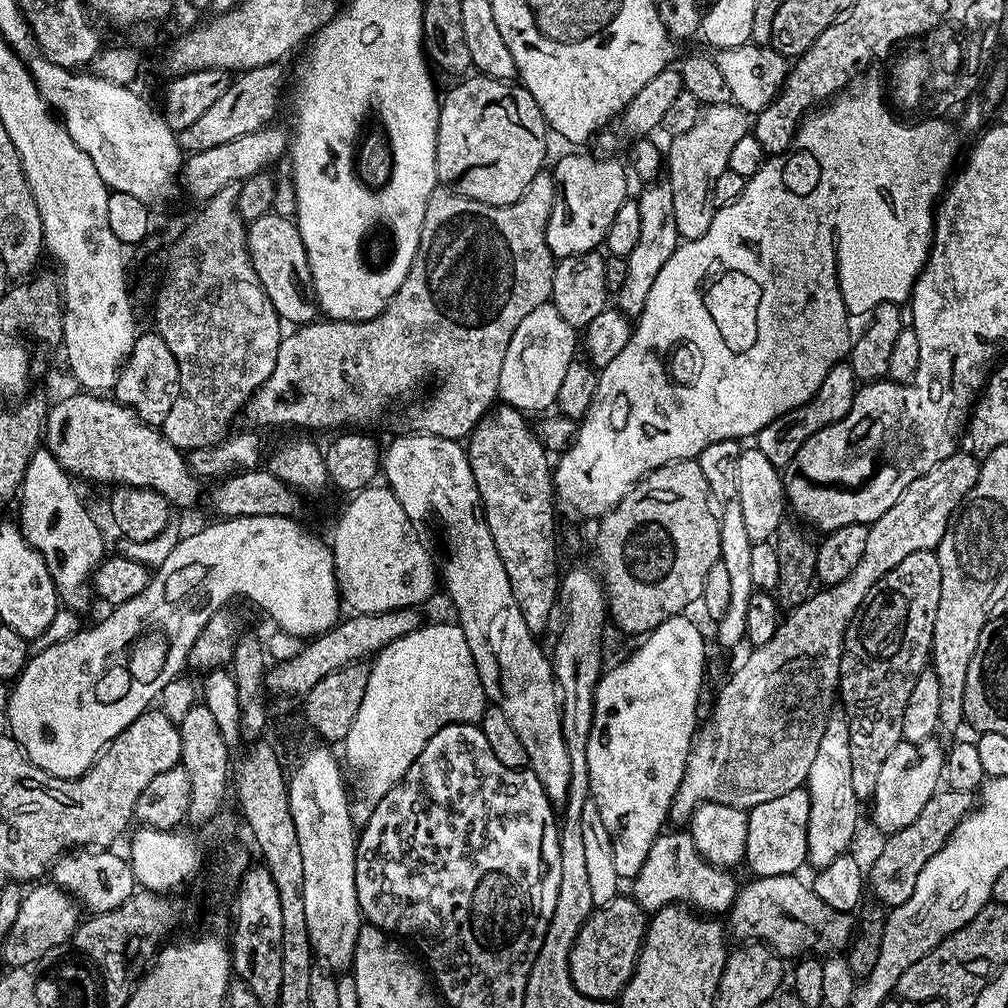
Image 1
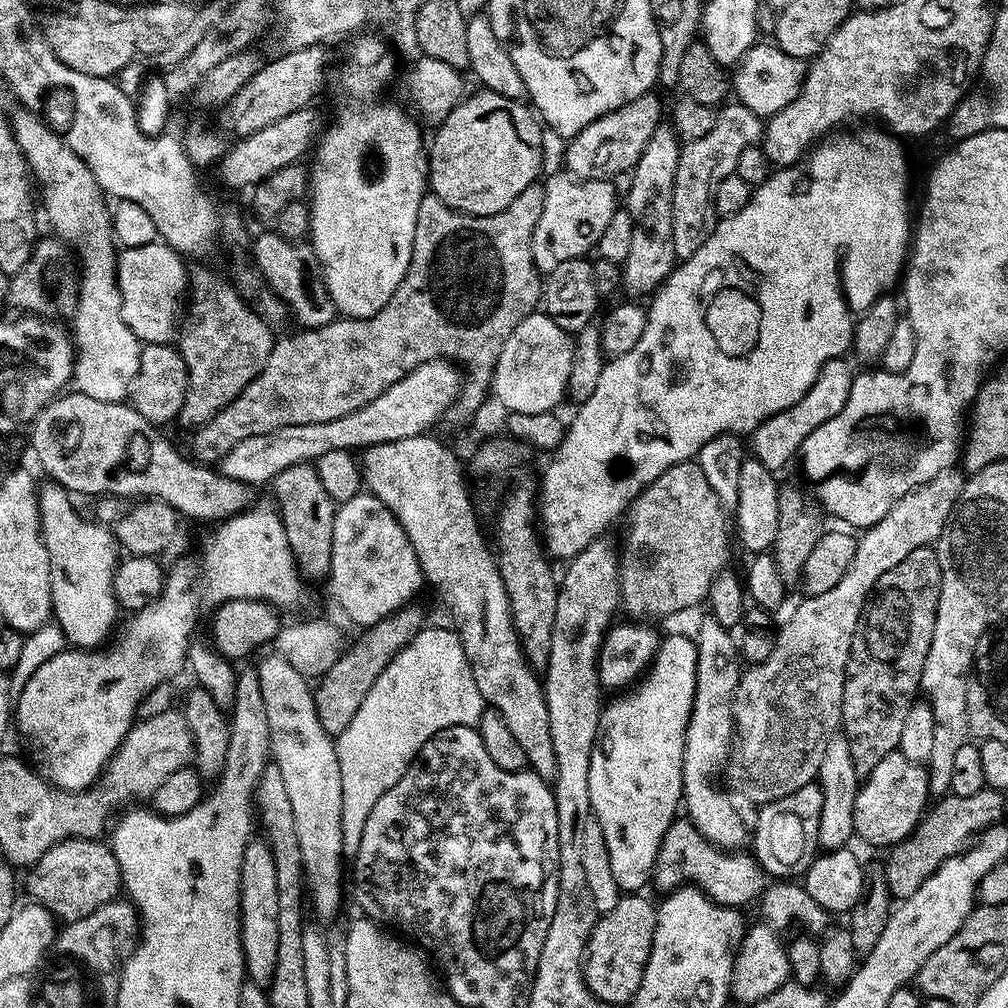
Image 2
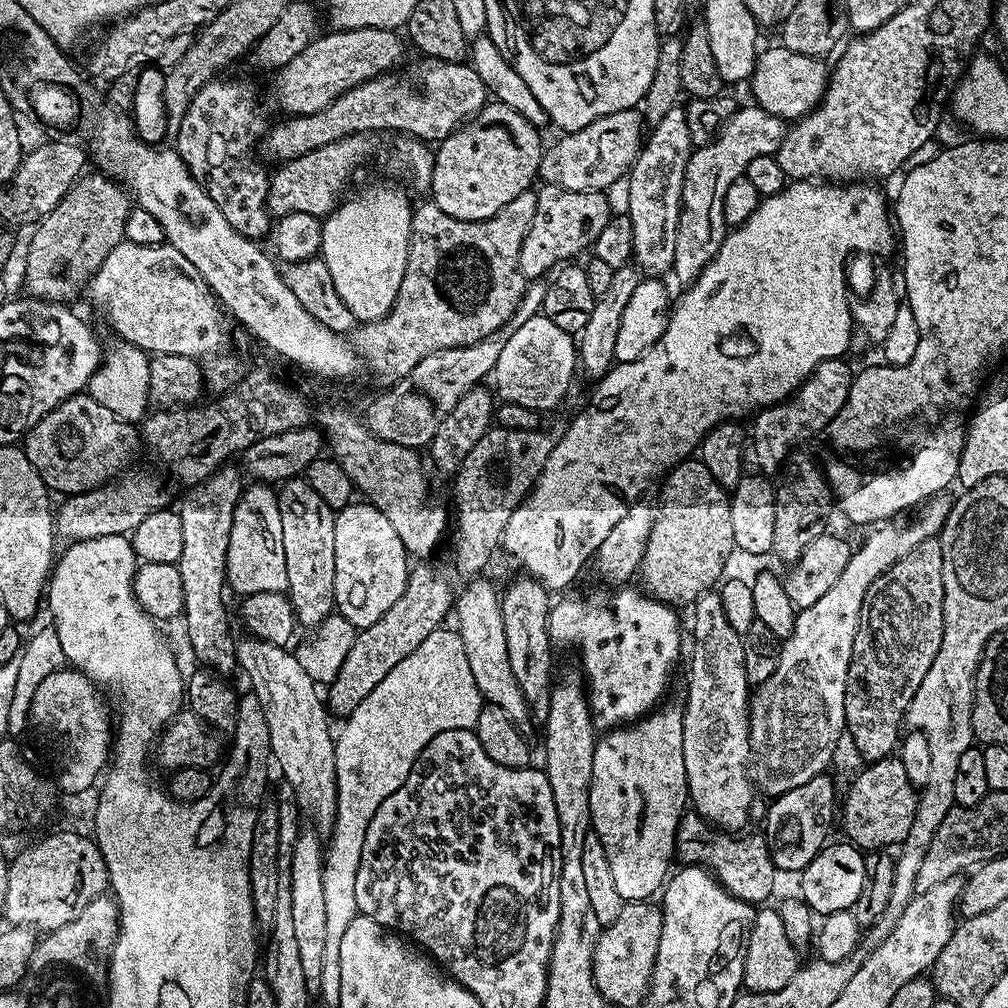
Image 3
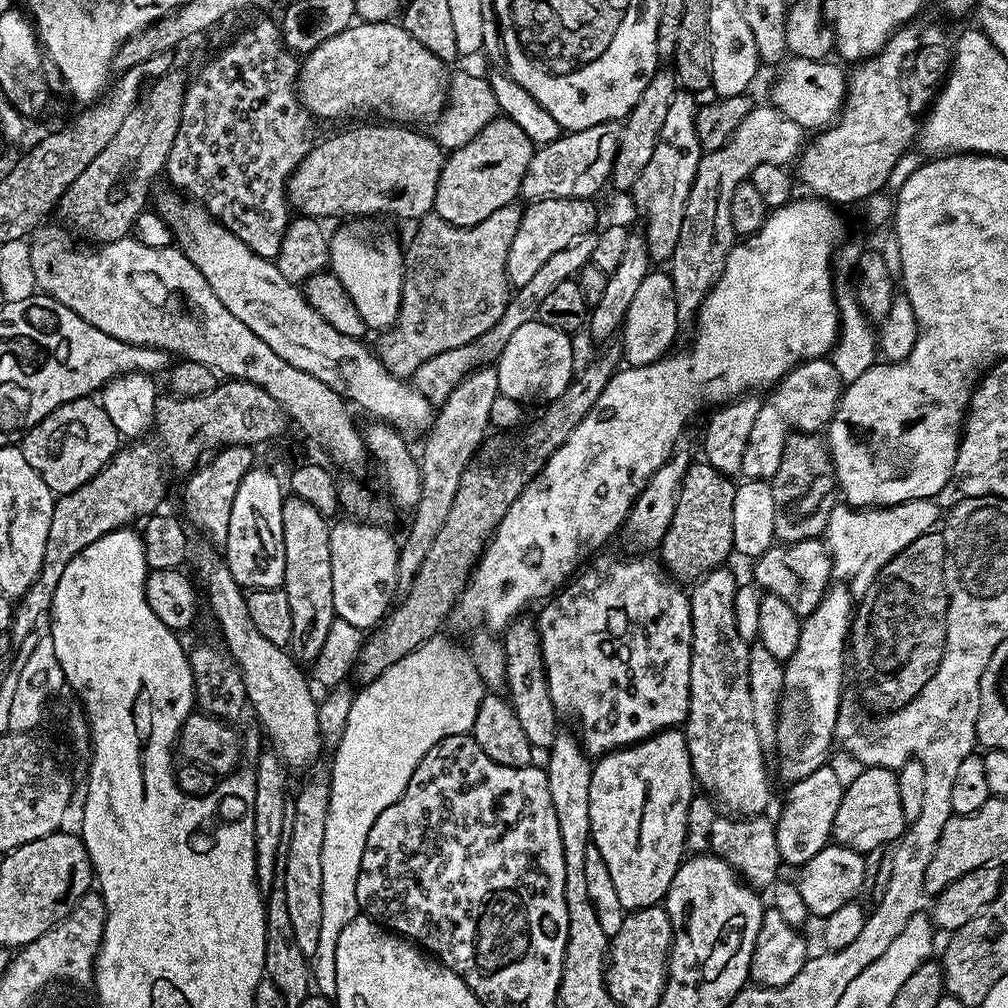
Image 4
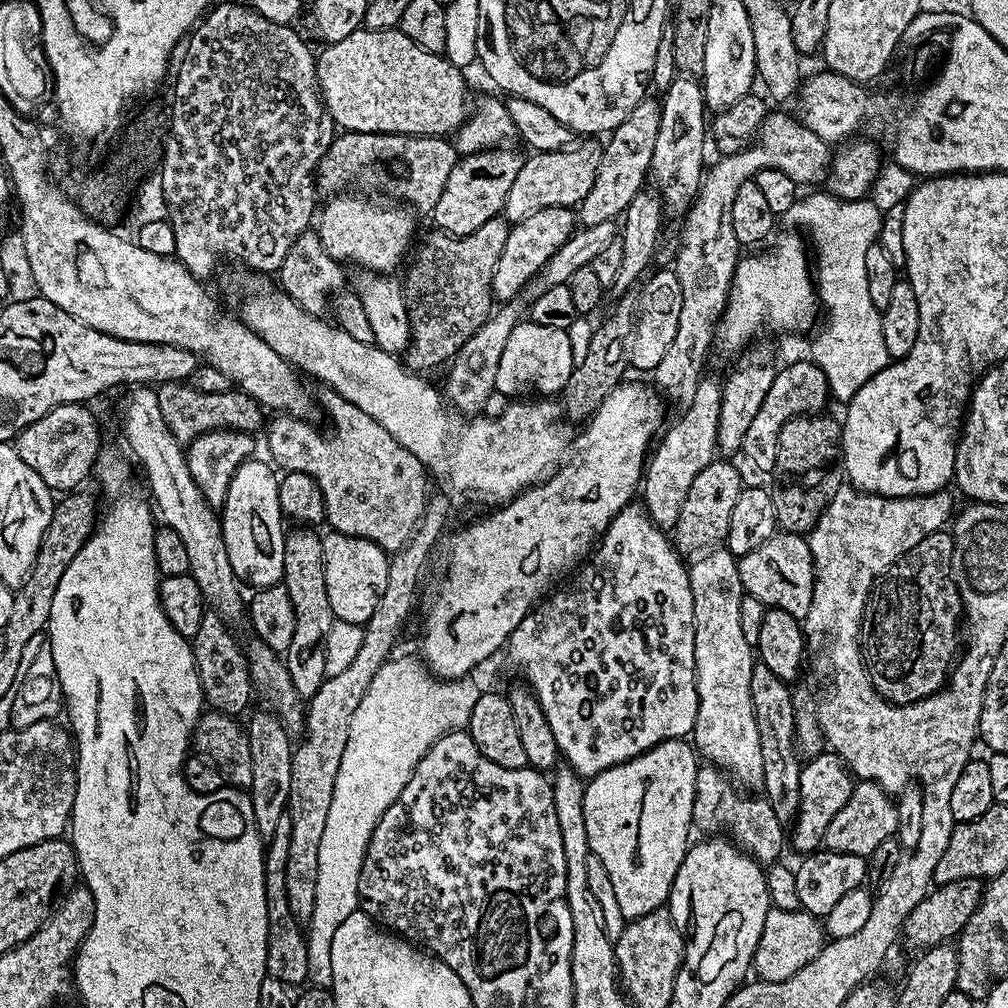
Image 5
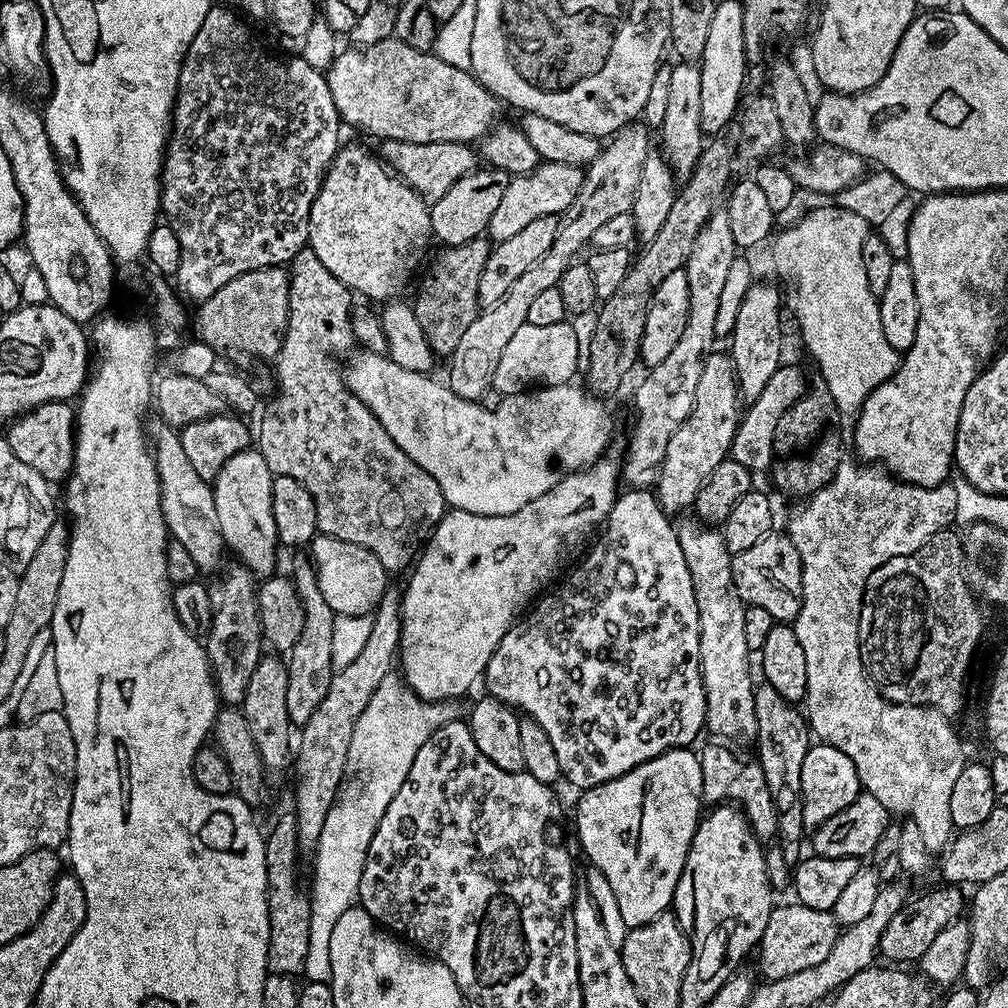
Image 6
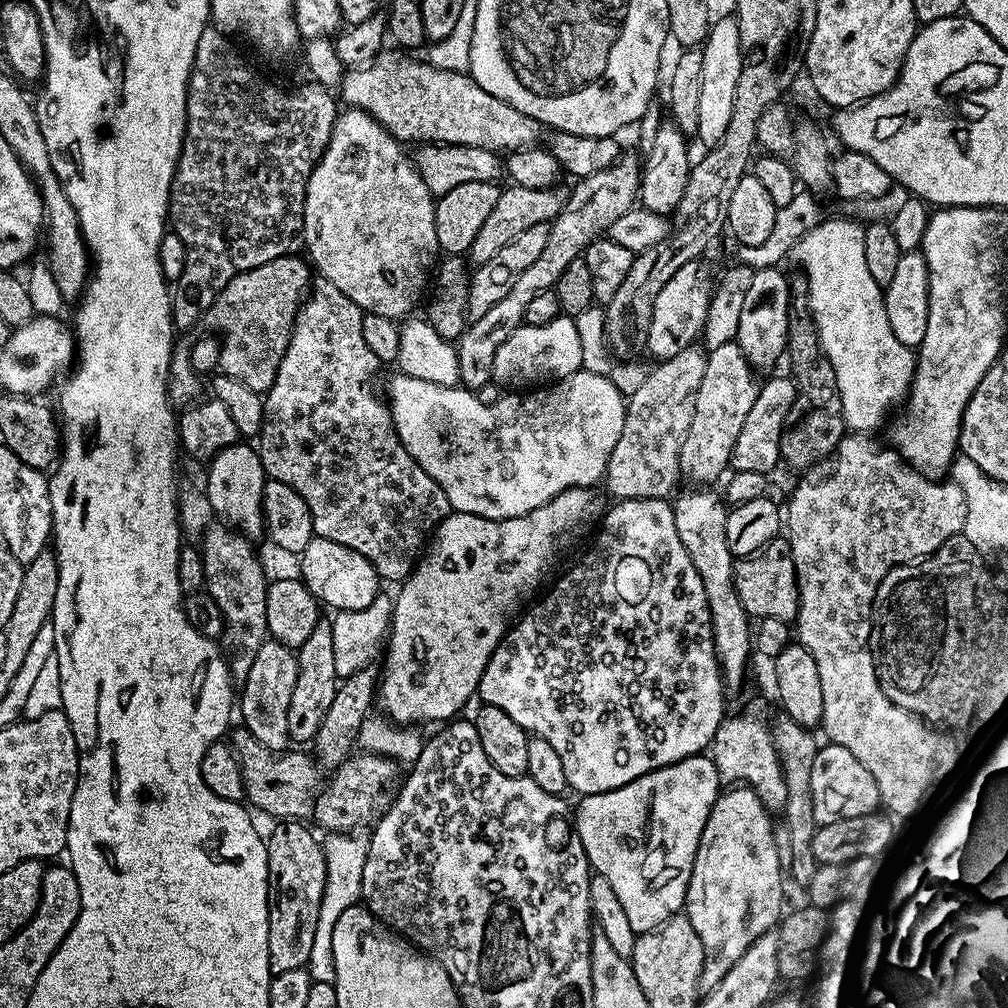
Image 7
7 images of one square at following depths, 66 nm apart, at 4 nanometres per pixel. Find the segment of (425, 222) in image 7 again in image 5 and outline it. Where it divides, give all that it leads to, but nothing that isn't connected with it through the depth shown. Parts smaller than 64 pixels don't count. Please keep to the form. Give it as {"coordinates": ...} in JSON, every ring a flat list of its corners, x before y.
{"coordinates":[[350,194,333,195,319,213,318,231,326,252,341,263,354,262,365,271,391,273,413,247,412,235,416,232,417,217,400,204,388,206,360,196,348,195]]}

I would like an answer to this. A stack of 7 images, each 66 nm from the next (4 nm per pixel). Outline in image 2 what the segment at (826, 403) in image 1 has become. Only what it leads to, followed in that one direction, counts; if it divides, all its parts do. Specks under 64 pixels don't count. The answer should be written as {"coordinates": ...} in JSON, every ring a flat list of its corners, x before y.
{"coordinates":[[844,356,826,362,826,366,818,370,814,386,806,390,801,400,794,402,794,406,766,418,766,422,762,422,751,432,751,455,774,474,779,473,779,468,786,467,791,460,793,463,797,459,802,442,806,442,806,438,810,438,810,434,814,434,814,430,818,430,822,422,830,422,830,418,834,418,834,414,838,414,838,410,846,406,846,398,850,398,850,386,856,375,851,362]]}

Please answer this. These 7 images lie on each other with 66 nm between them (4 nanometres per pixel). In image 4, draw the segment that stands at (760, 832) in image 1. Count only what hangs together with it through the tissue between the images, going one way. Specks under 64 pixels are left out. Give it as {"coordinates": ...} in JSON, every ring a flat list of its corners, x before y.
{"coordinates":[[831,766,814,770,806,778,795,781,780,808,780,817,775,817,778,854,785,865,803,866,818,854,832,840,834,814,838,814,838,805,842,803,842,794,846,784]]}

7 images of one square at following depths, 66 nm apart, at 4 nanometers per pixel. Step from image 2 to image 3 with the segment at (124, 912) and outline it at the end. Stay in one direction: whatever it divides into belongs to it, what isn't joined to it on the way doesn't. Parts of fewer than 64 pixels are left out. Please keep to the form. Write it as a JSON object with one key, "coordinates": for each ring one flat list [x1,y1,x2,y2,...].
{"coordinates":[[108,894,94,898,82,910,82,914,74,918,74,922,66,922,66,926,58,926,58,930,41,935,37,939,31,967,48,970,53,966,63,966,65,969,82,973,97,986,107,985,108,957,119,929,120,908,115,899]]}

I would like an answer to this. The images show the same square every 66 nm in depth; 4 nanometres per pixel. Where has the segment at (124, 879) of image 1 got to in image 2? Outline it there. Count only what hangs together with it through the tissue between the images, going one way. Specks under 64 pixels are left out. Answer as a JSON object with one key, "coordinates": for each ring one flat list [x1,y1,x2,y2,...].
{"coordinates":[[99,839,94,840,63,840,36,864,27,869,28,892,33,901,44,905,53,916,64,922,71,922,98,910,98,906,109,904,121,895,120,867,118,858,111,847]]}

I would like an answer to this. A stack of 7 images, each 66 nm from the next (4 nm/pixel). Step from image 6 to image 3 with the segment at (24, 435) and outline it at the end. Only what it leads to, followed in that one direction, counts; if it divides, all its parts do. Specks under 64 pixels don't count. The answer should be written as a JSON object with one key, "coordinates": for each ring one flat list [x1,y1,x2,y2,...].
{"coordinates":[[77,394,63,400,28,429,22,447,49,490,75,494,115,481,142,448,142,436,135,423,117,420,93,396]]}

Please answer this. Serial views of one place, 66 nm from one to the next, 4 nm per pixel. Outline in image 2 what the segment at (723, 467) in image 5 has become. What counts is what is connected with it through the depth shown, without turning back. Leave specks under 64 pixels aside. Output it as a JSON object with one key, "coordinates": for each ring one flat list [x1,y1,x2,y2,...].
{"coordinates":[[689,462,686,464,676,464,668,468,654,482,650,482,641,492,636,495,630,507,626,512,626,521,628,520,628,529,624,532,624,552,619,553,620,561,620,598,623,611,628,611,632,618,639,618,644,622,656,622,659,616,672,616,675,612,684,612,687,608,692,608,695,604,703,605,708,598,710,582,729,563,728,561,728,536,730,540,730,524,724,521,726,509,718,502,718,494,710,487,710,482,706,482,706,474,702,474,699,463]]}

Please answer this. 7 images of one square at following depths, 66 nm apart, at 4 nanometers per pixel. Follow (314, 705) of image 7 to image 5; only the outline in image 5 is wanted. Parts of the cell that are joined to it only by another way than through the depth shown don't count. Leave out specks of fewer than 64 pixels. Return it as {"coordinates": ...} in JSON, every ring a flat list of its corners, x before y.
{"coordinates":[[296,526,284,537,284,588,290,594,290,602,294,602,294,638,290,638,290,646,283,653,284,665,288,667,290,682,294,690,300,695,301,701,307,702,314,694,318,694,318,686,327,677,326,672,326,650,327,636,330,634,331,626,337,620,335,614,330,610,330,597,326,595,326,570,324,569,324,555,322,554,322,536,319,531,308,526]]}

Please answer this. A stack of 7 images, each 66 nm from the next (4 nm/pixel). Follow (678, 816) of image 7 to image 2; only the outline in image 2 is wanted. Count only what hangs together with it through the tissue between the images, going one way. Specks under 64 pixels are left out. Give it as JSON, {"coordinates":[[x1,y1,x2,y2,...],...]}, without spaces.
{"coordinates":[[664,636,660,641,660,648,656,652,656,659,652,661,647,672,631,685,627,690,621,691,617,700,603,705,598,722,598,734,594,742,594,750,590,754,590,802,592,803,592,816,602,826,602,838,606,838,606,850,610,850,610,867,614,873,614,882,618,882,621,893,636,894,641,891,643,884,647,885,652,878,652,871,658,858,658,850,662,846,662,838,666,830,670,830,673,820,677,819,682,808,684,795,684,779,682,778,682,758,684,757,684,735,688,719,692,713,692,703,696,693,696,641,688,636]]}

